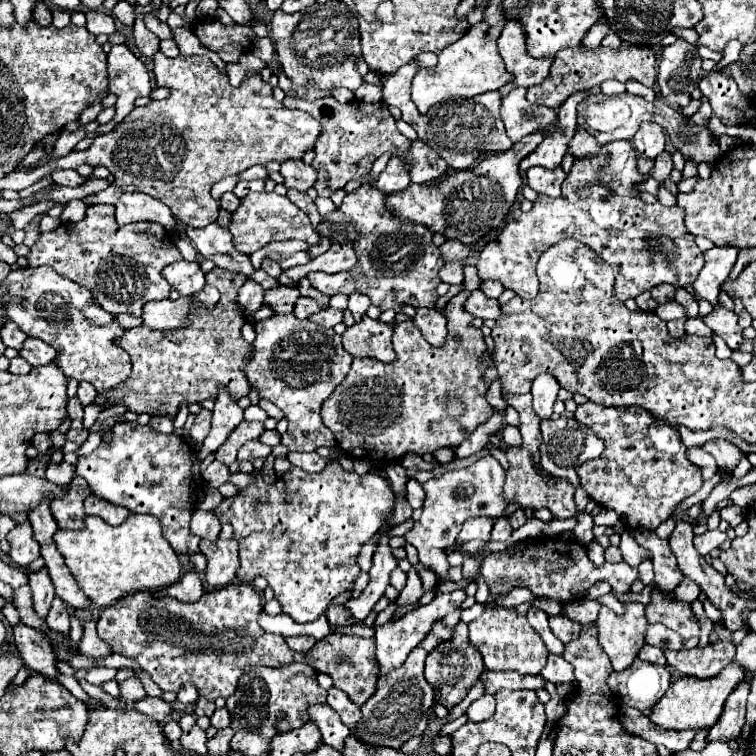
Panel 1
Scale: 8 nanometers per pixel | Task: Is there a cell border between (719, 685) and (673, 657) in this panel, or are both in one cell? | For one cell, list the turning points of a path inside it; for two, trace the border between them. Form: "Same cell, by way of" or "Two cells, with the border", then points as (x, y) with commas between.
Two cells, with the border (678, 675), (693, 676), (697, 679), (713, 678), (714, 676), (717, 676), (724, 668), (726, 668), (728, 664), (731, 664), (734, 661)

